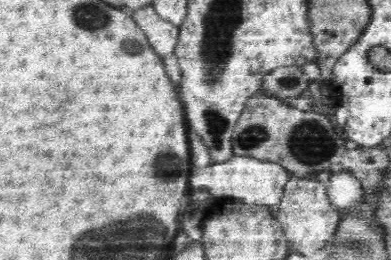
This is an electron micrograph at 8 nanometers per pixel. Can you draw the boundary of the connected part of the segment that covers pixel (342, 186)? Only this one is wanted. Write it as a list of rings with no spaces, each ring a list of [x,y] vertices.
[[[342,170],[331,173],[327,183],[327,193],[330,203],[334,203],[340,211],[340,216],[354,213],[361,198],[364,197],[362,183],[350,172]]]

